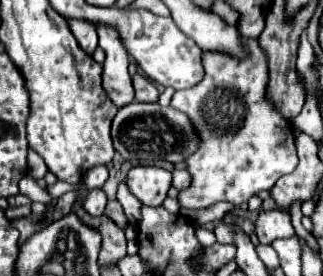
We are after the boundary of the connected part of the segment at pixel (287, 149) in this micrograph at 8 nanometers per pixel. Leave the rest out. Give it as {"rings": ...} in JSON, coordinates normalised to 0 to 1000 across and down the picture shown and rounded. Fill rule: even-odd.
{"rings":[[[793,141],[749,149],[768,185],[762,214],[632,185],[632,286],[533,351],[533,388],[570,402],[625,496],[619,540],[576,576],[594,670],[551,707],[563,750],[625,757],[675,728],[762,736],[786,699],[842,685],[873,634],[904,627],[923,598],[904,453],[817,351],[830,301],[824,199]]]}

